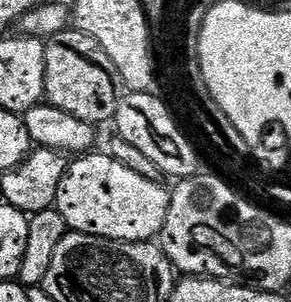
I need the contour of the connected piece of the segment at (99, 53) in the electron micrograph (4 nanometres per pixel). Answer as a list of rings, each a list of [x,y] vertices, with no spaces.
[[[69,27],[64,32],[47,38],[46,87],[47,104],[74,115],[76,119],[99,126],[100,121],[111,122],[115,118],[122,96],[120,72],[114,67],[110,55],[90,35],[81,29]]]

